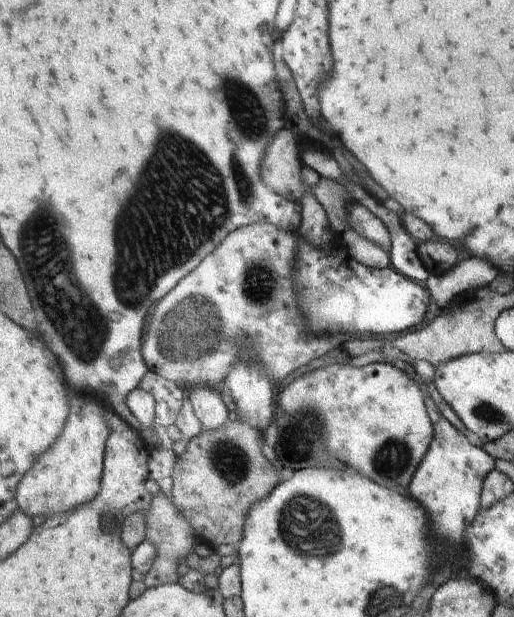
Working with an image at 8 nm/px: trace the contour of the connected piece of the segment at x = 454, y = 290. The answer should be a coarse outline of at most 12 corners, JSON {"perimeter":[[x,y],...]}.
{"perimeter":[[471,256],[424,282],[430,323],[468,290],[485,288],[498,271]]}

